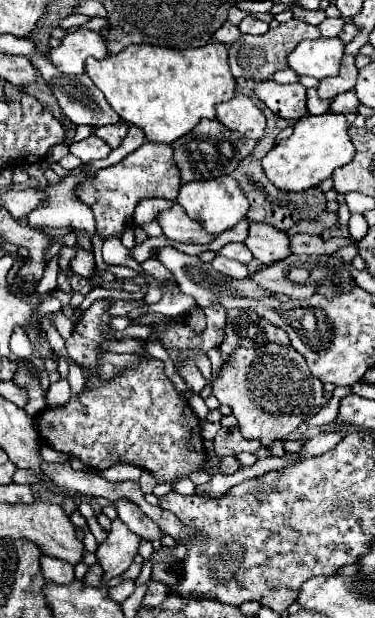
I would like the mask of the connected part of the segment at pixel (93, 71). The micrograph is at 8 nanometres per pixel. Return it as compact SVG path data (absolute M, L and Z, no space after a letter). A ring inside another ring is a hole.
M209 41L205 47L177 51L155 45L129 45L103 61L87 59L85 71L103 91L115 113L145 131L147 141L173 143L189 133L199 119L215 119L215 105L235 97L235 77L229 71L227 45Z

